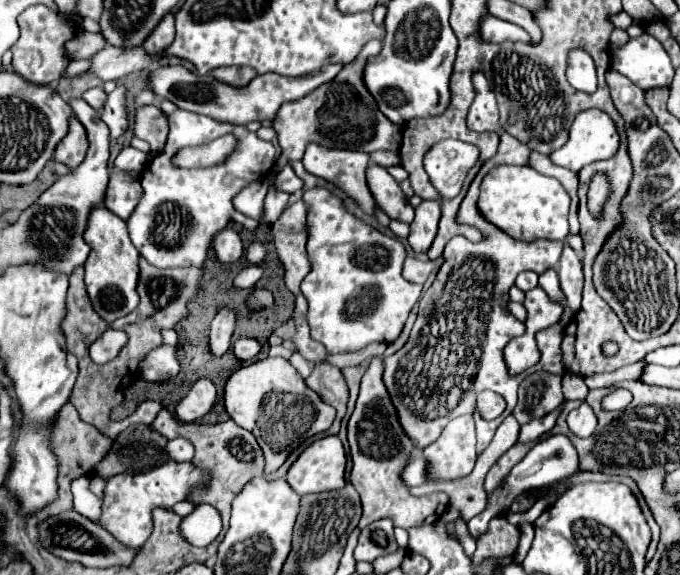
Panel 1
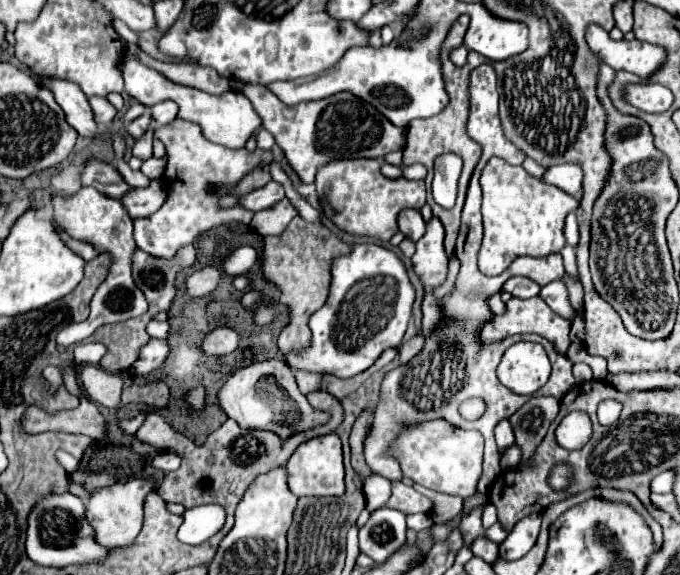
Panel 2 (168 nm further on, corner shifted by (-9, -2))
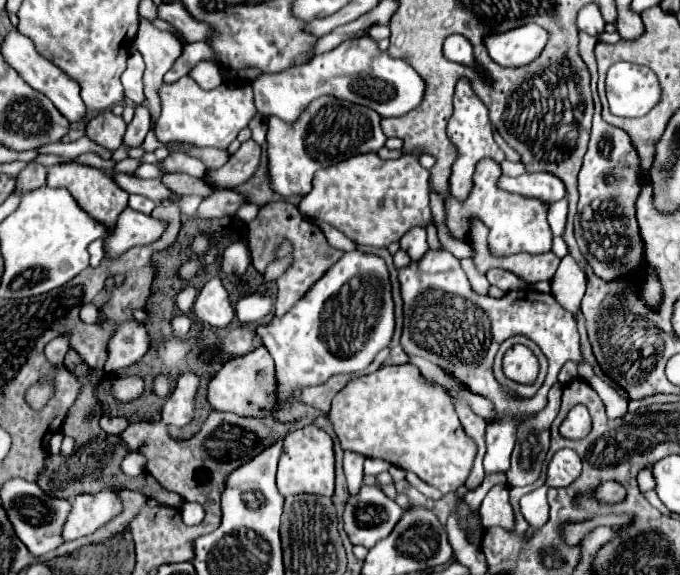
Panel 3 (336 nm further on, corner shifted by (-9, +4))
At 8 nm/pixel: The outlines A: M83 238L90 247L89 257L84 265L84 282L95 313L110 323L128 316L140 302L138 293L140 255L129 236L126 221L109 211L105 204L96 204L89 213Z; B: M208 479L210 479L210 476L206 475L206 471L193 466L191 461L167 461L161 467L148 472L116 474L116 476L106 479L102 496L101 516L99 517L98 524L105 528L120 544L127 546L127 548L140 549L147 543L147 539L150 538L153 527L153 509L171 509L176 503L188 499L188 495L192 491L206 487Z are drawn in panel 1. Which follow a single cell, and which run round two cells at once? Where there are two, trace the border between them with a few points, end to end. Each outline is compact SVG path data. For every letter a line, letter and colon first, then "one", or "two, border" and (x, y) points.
A: one
B: one

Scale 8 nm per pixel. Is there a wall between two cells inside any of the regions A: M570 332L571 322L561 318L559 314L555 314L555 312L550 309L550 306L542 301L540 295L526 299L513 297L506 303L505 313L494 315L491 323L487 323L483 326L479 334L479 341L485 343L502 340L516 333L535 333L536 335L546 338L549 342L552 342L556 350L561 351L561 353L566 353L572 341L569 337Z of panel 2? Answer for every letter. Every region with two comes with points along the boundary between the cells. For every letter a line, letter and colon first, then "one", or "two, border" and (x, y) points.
A: one

